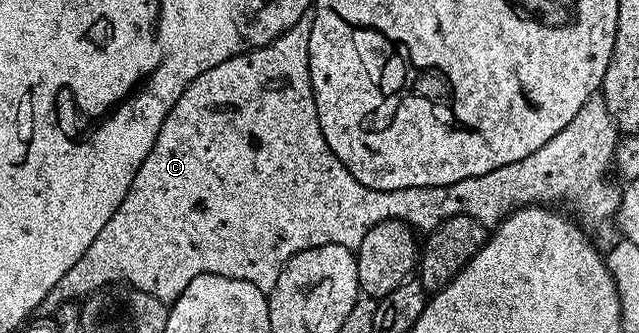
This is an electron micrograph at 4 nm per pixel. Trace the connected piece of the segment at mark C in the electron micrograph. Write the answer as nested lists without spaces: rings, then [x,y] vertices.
[[[310,16],[302,17],[293,28],[282,33],[276,41],[270,41],[267,45],[251,49],[248,53],[242,53],[233,59],[225,59],[225,63],[217,63],[217,67],[209,67],[209,71],[197,75],[197,79],[193,79],[189,83],[189,87],[185,87],[185,91],[173,103],[169,115],[165,115],[165,123],[159,125],[157,139],[151,143],[151,150],[145,155],[121,207],[117,207],[117,211],[113,211],[113,219],[109,219],[109,223],[105,223],[105,227],[101,227],[101,235],[97,235],[97,239],[93,239],[93,243],[89,243],[89,251],[85,251],[85,255],[81,255],[81,259],[77,259],[77,263],[73,263],[73,267],[69,267],[69,271],[61,279],[61,283],[57,283],[57,287],[53,287],[53,291],[49,291],[49,295],[43,300],[41,306],[42,312],[47,312],[47,315],[54,314],[56,307],[62,305],[63,302],[86,298],[99,289],[104,289],[106,285],[116,283],[129,284],[135,289],[140,289],[157,299],[170,303],[178,299],[181,291],[185,291],[185,287],[189,287],[189,283],[193,283],[193,279],[197,279],[197,275],[205,275],[206,273],[225,275],[229,279],[245,279],[249,283],[253,283],[253,287],[270,291],[277,283],[277,275],[281,275],[285,263],[289,263],[289,259],[293,259],[293,255],[297,255],[309,247],[321,247],[322,245],[343,245],[346,249],[358,250],[361,239],[365,239],[365,235],[369,235],[369,231],[382,221],[406,221],[416,231],[430,231],[436,229],[441,223],[445,223],[445,219],[449,219],[453,215],[469,215],[483,225],[494,227],[506,219],[510,213],[516,213],[518,209],[525,209],[528,205],[551,207],[559,203],[555,201],[567,201],[568,207],[566,206],[566,208],[570,210],[579,228],[591,238],[600,253],[606,255],[613,251],[613,247],[619,243],[621,234],[617,218],[619,204],[623,198],[623,189],[621,185],[618,185],[620,182],[614,176],[607,177],[607,172],[609,174],[612,172],[615,146],[621,140],[621,134],[615,128],[615,120],[609,115],[602,96],[590,97],[585,103],[585,107],[581,107],[581,111],[577,111],[577,115],[573,115],[573,119],[569,119],[567,126],[561,131],[557,131],[557,135],[553,135],[553,139],[549,139],[549,143],[537,147],[537,151],[533,151],[533,155],[525,155],[525,159],[517,159],[517,163],[505,163],[505,167],[497,167],[497,171],[485,171],[485,175],[461,179],[461,183],[449,183],[445,187],[405,187],[401,191],[377,191],[357,183],[357,179],[353,179],[353,175],[341,163],[341,159],[337,159],[337,155],[333,155],[333,151],[329,151],[329,143],[325,143],[325,135],[321,131],[321,123],[317,119],[317,107],[309,79],[310,30]]]

